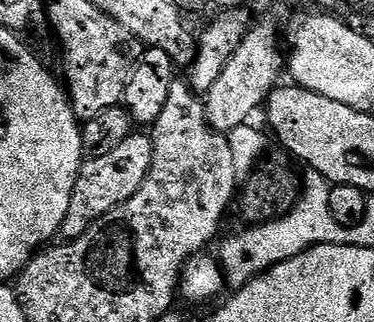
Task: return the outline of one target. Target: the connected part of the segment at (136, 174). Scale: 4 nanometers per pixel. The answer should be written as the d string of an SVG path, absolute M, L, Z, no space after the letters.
M147 132L131 134L129 140L125 140L114 152L109 152L106 156L87 158L79 167L79 175L73 184L69 212L65 212L65 220L61 227L62 237L67 240L79 238L94 222L101 220L101 216L113 212L113 208L129 200L149 176L152 164L153 144L151 135Z

